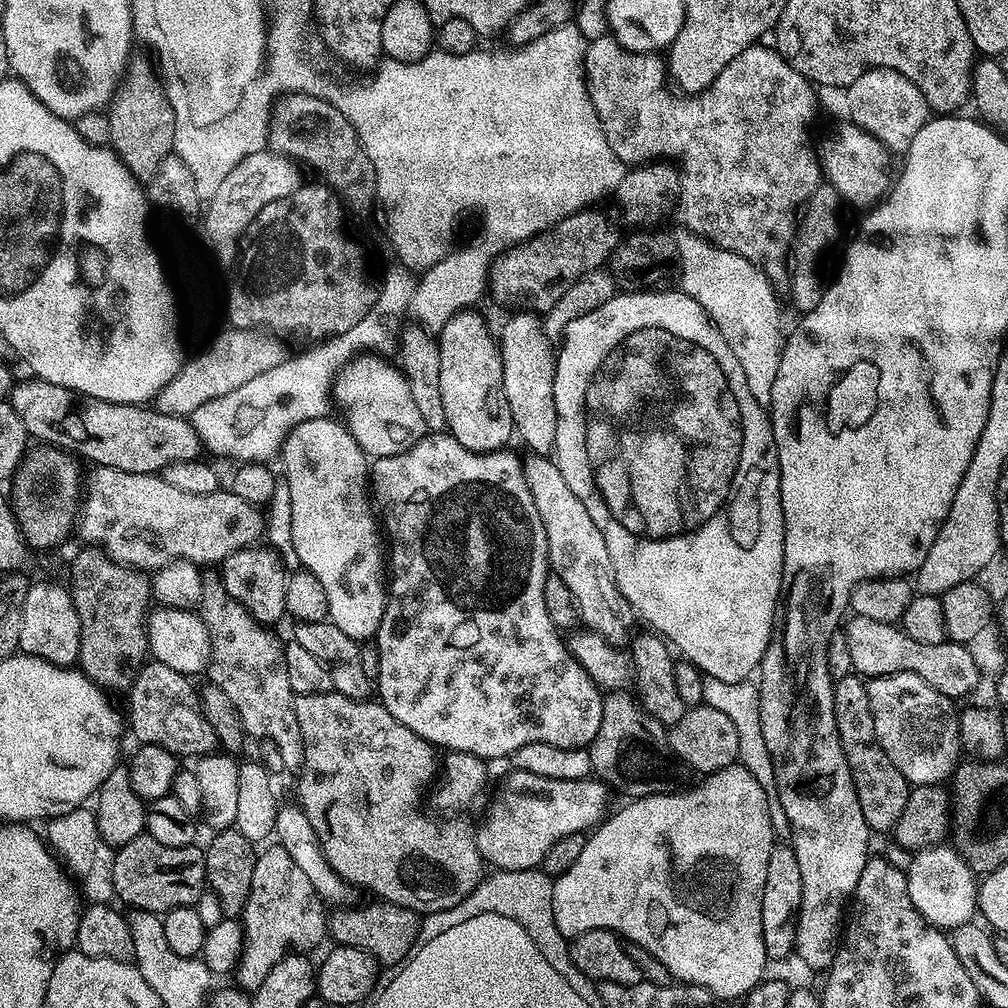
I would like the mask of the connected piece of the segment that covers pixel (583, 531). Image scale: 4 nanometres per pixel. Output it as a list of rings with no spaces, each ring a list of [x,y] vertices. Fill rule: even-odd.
[[[525,451],[521,466],[530,498],[534,498],[534,506],[538,506],[538,518],[542,518],[542,530],[546,530],[551,571],[570,588],[582,624],[584,620],[583,627],[610,641],[620,642],[624,635],[627,637],[633,631],[634,610],[618,590],[610,550],[606,550],[602,530],[594,526],[594,518],[590,518],[586,506],[578,502],[578,494],[566,486],[562,470],[551,457]]]

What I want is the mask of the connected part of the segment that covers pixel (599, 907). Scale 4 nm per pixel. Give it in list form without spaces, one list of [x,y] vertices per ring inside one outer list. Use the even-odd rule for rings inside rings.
[[[737,762],[720,772],[711,773],[701,788],[689,787],[682,792],[672,792],[669,796],[641,796],[633,799],[625,808],[609,815],[588,836],[586,846],[582,846],[582,854],[575,860],[574,866],[566,870],[552,881],[552,905],[554,906],[554,922],[565,938],[575,938],[595,928],[605,928],[615,932],[628,944],[642,946],[642,950],[650,950],[666,970],[670,970],[673,981],[687,986],[693,984],[704,988],[713,997],[721,996],[724,1000],[736,1000],[747,997],[748,991],[765,979],[764,967],[770,964],[766,954],[766,946],[762,942],[762,890],[766,886],[766,866],[770,863],[770,854],[774,847],[774,833],[770,826],[770,814],[766,794],[762,786],[758,786],[758,778],[750,774],[743,764]]]

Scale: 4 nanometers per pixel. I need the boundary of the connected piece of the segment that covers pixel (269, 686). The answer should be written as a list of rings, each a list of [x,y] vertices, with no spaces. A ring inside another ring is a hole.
[[[208,578],[203,583],[198,615],[208,628],[212,643],[212,663],[206,673],[207,679],[230,698],[249,737],[274,742],[282,753],[285,769],[299,769],[304,762],[302,730],[298,730],[298,714],[294,714],[296,696],[290,678],[286,678],[282,640],[230,598],[219,579]]]

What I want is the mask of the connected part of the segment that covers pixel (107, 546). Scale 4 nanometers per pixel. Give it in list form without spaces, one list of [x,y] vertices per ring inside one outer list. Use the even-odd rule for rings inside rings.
[[[99,466],[91,469],[82,488],[82,503],[78,508],[80,536],[88,546],[95,546],[116,564],[137,570],[157,570],[176,560],[188,560],[197,566],[213,564],[219,566],[224,559],[238,550],[255,545],[265,535],[265,517],[253,504],[238,498],[230,490],[214,494],[185,494],[170,486],[163,475],[143,472],[134,474],[126,470],[114,470]]]

